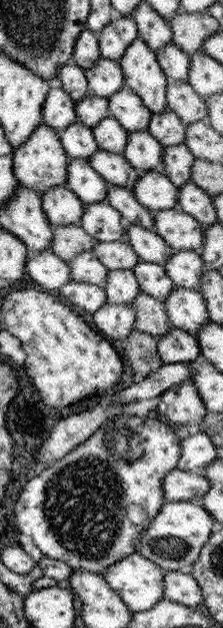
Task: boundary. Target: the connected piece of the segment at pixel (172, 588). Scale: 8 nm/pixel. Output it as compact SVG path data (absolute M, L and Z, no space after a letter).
M189 570L167 571L163 575L165 600L195 609L201 604L201 588Z

